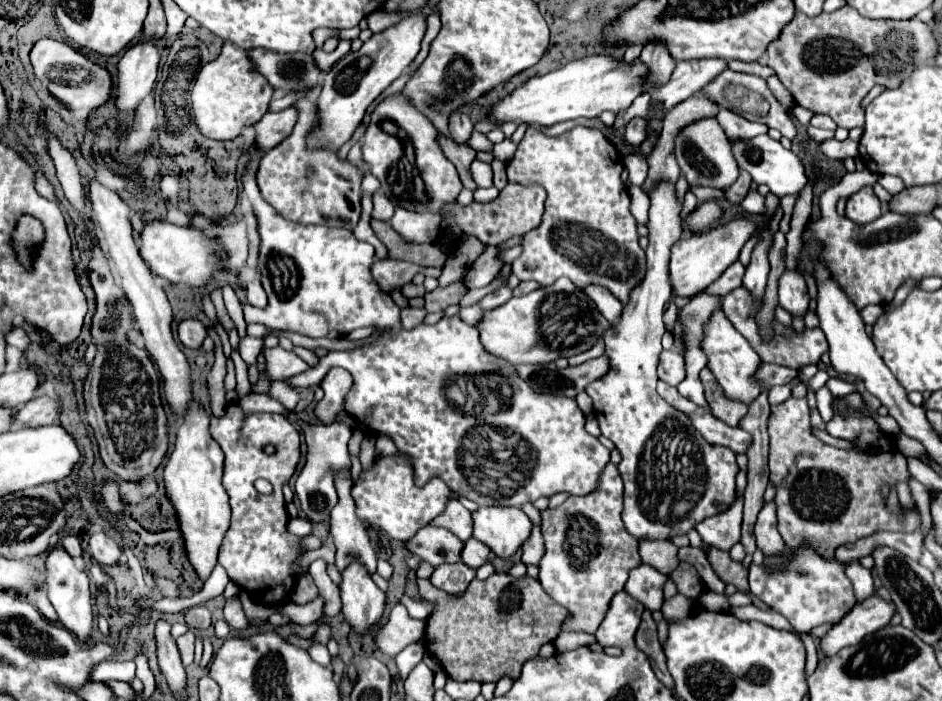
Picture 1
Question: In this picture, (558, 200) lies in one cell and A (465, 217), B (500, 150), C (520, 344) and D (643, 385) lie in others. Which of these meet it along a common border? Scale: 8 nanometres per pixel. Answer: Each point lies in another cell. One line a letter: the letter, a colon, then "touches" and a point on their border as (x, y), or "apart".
A: touches (544, 201)
B: touches (513, 154)
C: touches (566, 278)
D: touches (641, 280)

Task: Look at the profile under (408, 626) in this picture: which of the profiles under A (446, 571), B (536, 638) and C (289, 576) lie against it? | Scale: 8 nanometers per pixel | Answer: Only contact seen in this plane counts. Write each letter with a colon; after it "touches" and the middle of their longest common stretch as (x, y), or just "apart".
A: apart
B: touches (424, 629)
C: apart

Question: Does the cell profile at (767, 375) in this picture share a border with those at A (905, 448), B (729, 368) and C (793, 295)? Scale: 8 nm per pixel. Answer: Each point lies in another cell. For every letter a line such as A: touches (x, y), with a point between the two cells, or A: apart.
A: apart
B: touches (755, 372)
C: apart

